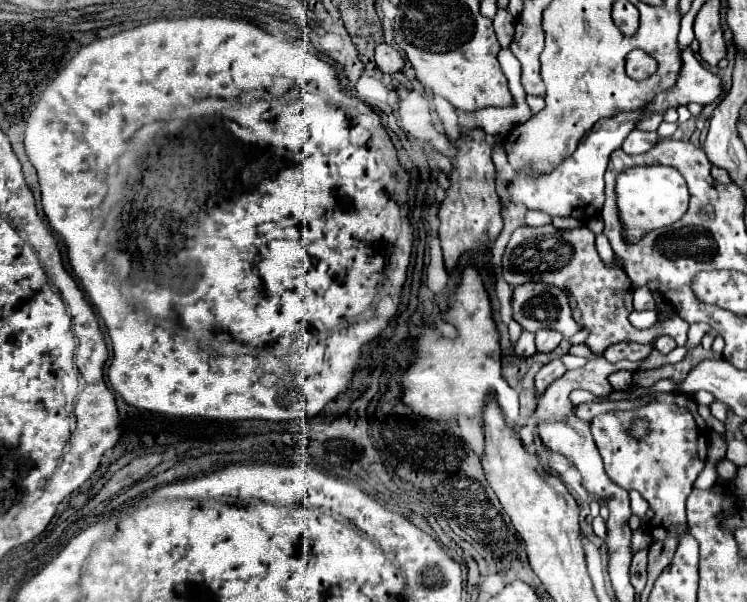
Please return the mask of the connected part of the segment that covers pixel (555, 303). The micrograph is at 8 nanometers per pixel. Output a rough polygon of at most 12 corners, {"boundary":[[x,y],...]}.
{"boundary":[[552,284],[516,286],[514,320],[572,338],[580,324],[566,292]]}

